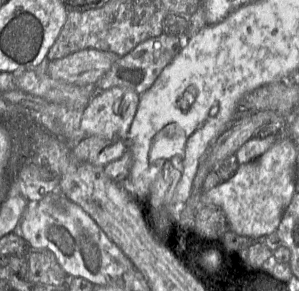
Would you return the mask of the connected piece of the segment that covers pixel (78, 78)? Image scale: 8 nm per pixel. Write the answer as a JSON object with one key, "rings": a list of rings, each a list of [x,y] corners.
{"rings":[[[84,49],[66,57],[48,61],[47,73],[54,79],[69,84],[95,84],[120,56],[97,49]]]}

